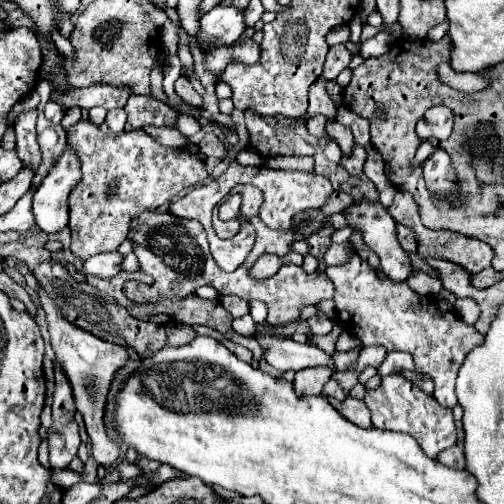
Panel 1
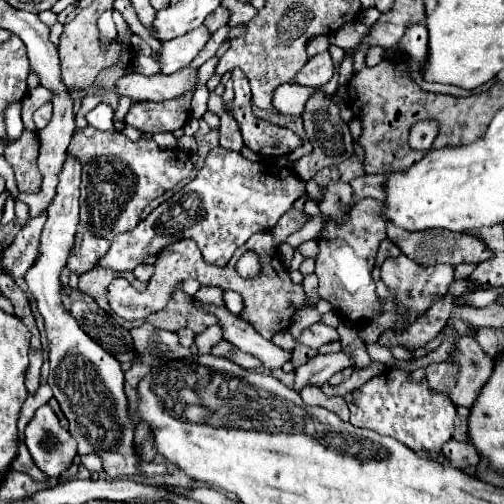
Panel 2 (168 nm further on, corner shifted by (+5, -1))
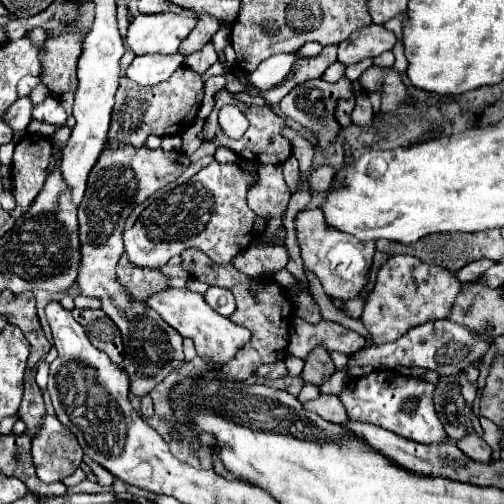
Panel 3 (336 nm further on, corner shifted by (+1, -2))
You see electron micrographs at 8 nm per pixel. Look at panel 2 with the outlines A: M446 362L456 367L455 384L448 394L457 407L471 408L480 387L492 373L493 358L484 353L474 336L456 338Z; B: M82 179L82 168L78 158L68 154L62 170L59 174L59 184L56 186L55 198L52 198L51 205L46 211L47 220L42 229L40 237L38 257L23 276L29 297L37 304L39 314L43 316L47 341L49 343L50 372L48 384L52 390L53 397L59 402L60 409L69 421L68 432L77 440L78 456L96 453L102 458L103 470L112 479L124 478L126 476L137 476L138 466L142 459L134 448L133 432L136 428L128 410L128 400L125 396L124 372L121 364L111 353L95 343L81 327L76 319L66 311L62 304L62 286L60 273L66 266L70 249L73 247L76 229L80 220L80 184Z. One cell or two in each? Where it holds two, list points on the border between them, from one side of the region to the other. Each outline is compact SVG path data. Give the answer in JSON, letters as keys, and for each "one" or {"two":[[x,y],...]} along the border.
{"A":"one","B":"one"}

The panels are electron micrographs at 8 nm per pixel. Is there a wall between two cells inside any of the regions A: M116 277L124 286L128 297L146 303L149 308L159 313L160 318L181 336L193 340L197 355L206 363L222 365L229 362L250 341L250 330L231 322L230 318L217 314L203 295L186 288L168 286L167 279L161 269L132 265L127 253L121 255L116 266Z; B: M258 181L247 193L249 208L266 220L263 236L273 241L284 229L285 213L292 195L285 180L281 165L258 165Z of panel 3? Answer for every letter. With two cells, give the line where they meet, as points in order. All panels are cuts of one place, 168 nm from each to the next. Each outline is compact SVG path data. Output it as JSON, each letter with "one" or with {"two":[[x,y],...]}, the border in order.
{"A":{"two":[[167,284],[165,287],[152,293],[146,299],[146,302]]},"B":"one"}

